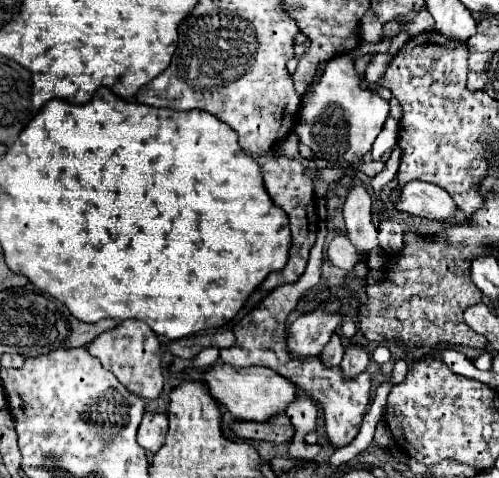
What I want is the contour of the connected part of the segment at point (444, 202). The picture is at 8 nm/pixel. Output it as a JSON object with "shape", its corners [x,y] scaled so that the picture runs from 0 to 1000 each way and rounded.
{"shape":[[[824,379],[804,395],[804,412],[792,425],[800,441],[816,441],[824,450],[840,450],[852,458],[900,462],[916,446],[916,429],[904,408],[868,383]]]}

